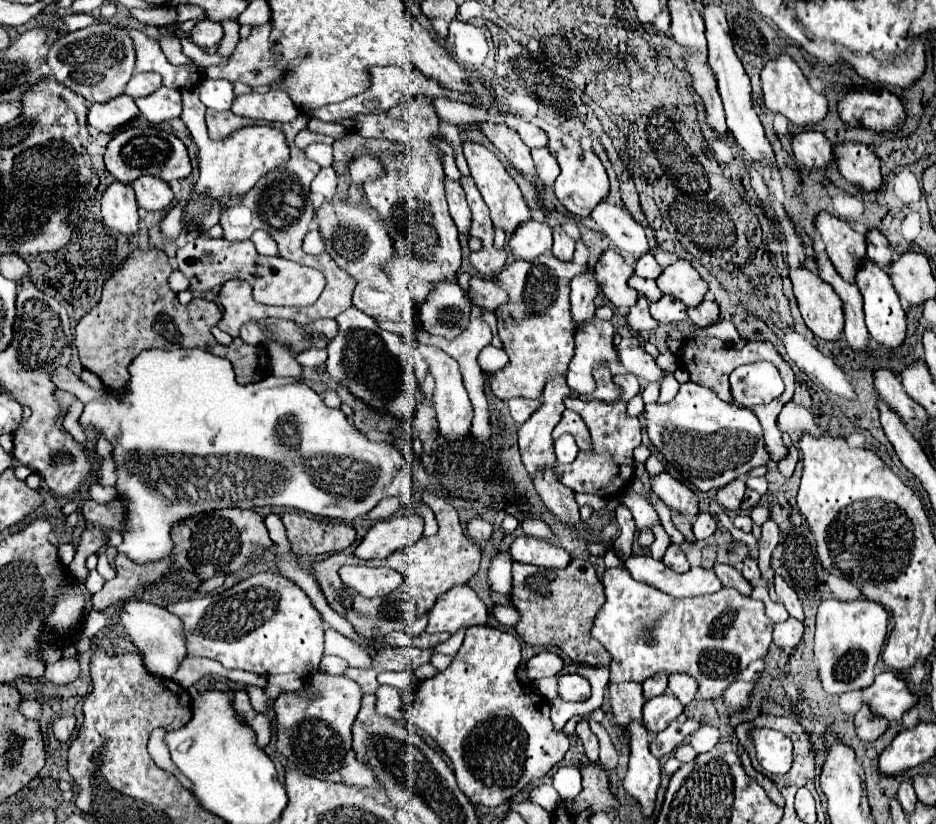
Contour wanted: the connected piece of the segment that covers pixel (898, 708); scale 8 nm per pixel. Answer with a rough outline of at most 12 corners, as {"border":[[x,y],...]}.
{"border":[[893,672],[875,676],[863,704],[877,718],[901,720],[917,698]]}

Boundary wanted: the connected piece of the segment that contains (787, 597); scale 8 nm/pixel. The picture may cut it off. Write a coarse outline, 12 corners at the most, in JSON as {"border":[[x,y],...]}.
{"border":[[775,576],[775,592],[789,616],[803,620],[795,590]]}

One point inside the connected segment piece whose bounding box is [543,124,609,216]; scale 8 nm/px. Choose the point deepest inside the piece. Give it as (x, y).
(583, 182)

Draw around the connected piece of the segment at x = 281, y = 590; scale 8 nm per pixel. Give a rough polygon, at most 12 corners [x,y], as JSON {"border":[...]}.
{"border":[[261,572],[179,600],[187,656],[263,676],[319,670],[325,622]]}

